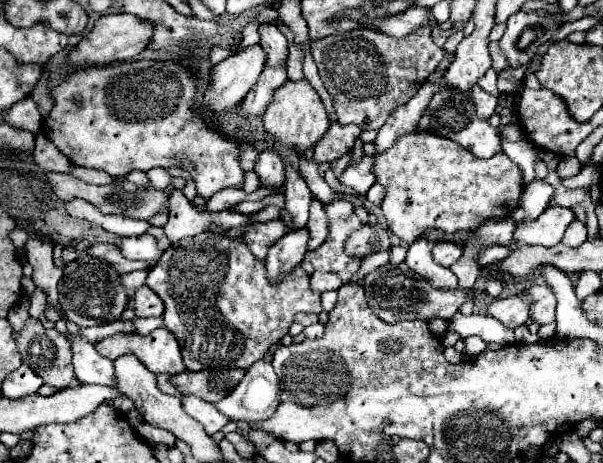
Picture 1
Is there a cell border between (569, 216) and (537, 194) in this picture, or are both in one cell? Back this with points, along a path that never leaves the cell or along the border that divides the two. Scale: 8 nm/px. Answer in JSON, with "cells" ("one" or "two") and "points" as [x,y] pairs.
{"cells":"two","points":[[523,222],[536,221],[545,212],[545,209],[548,209],[550,207],[550,204],[553,203]]}

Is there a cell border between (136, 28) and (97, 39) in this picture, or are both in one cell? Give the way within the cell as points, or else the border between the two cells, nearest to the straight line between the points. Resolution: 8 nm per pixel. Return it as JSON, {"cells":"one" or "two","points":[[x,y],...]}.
{"cells":"one","points":[[112,39]]}

